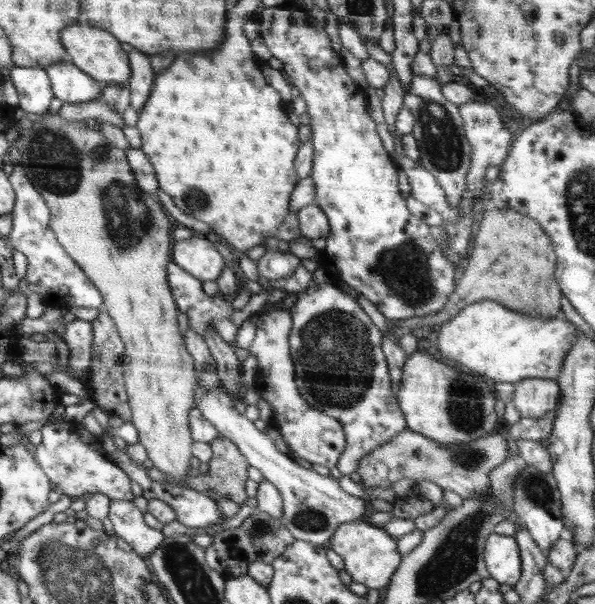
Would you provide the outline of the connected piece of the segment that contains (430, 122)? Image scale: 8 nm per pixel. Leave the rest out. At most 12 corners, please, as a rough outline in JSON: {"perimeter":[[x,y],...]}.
{"perimeter":[[412,73],[403,106],[414,115],[418,163],[449,205],[471,161],[459,105],[436,79]]}

